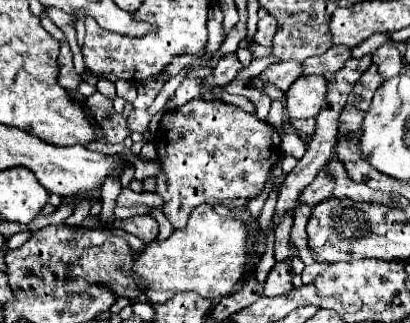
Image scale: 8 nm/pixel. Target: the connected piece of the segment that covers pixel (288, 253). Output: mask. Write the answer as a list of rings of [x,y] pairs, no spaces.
[[[287,212],[283,216],[283,222],[275,230],[275,250],[273,250],[275,260],[289,264],[289,268],[291,268],[291,260],[295,256],[293,246],[291,246],[291,226],[293,226],[293,216],[291,216],[291,212]]]

